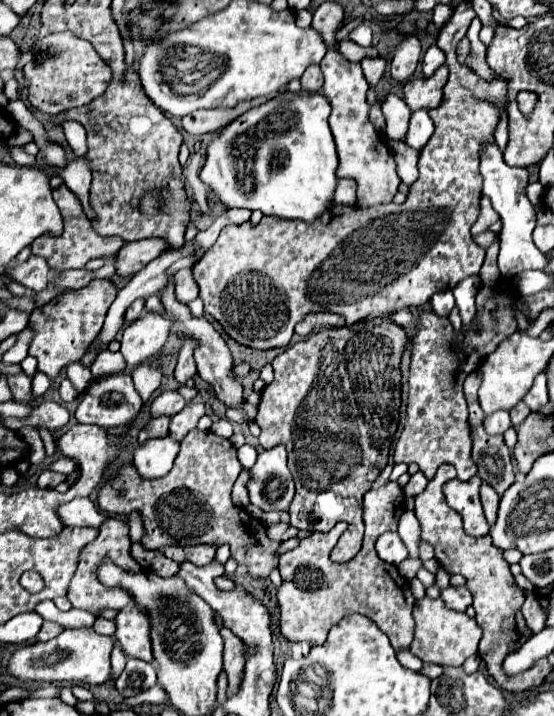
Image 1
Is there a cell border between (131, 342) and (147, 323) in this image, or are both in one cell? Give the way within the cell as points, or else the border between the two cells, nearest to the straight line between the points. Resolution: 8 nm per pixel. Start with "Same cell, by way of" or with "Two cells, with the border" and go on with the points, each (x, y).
Same cell, by way of (140, 334)

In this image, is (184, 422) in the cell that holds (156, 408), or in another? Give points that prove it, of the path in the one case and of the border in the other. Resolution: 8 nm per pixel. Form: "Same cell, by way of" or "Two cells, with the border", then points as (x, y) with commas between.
Two cells, with the border (170, 417), (173, 417), (173, 415), (176, 415), (178, 414), (178, 412), (181, 412), (187, 406), (188, 402)

